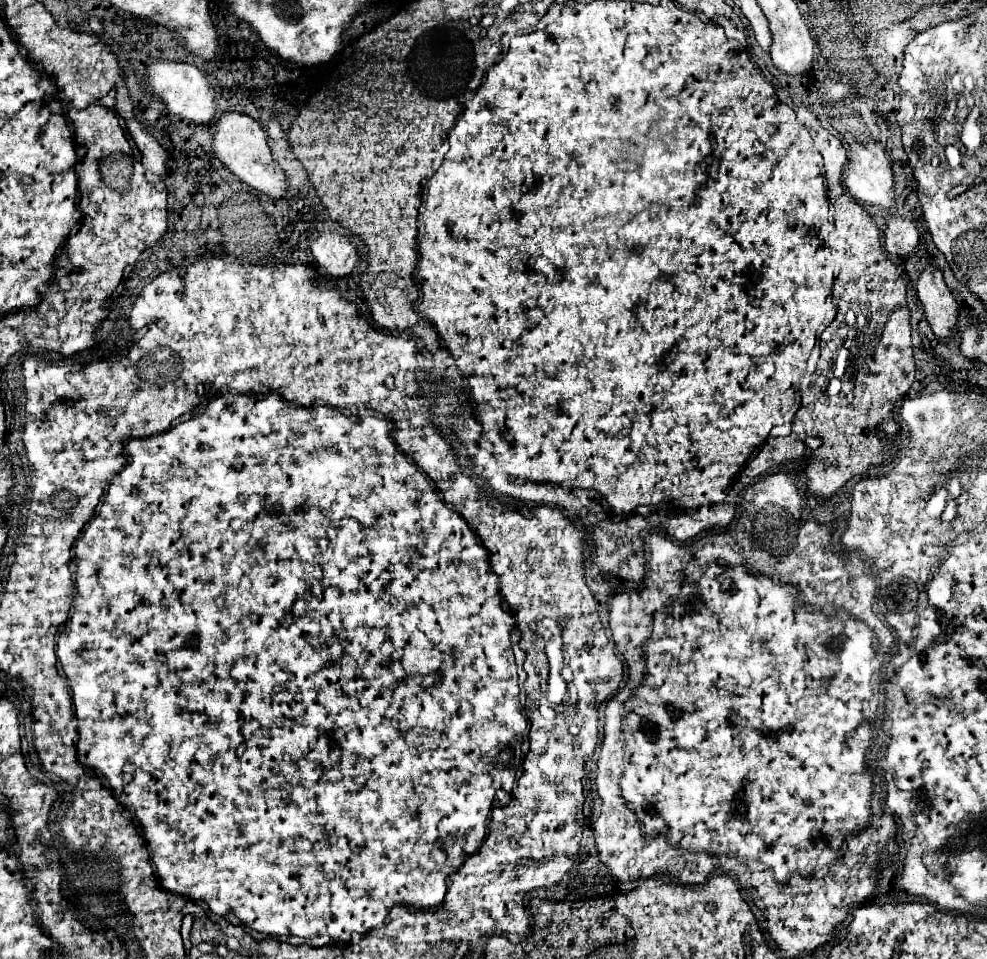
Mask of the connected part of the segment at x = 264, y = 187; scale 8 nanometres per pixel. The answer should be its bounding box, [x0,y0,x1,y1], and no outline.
[212,112,288,200]

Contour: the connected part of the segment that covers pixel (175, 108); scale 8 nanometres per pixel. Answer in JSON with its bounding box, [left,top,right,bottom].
[146,60,216,124]

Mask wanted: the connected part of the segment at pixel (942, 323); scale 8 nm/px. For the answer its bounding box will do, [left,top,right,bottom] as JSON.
[918,266,958,342]

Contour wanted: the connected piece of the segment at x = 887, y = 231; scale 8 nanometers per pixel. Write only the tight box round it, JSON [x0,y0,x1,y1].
[884,214,918,256]

